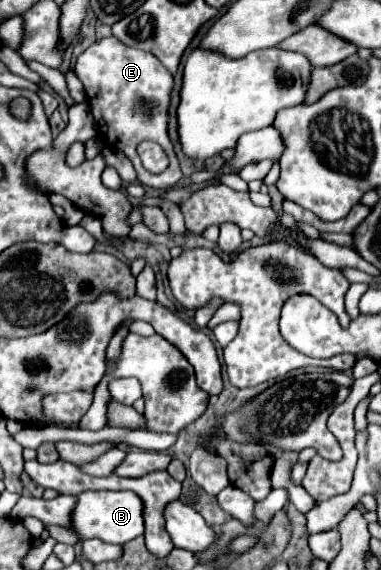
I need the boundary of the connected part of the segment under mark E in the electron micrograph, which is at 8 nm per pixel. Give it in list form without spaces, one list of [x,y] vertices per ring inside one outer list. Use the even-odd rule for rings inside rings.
[[[107,37],[97,43],[93,43],[89,49],[85,49],[77,63],[75,63],[75,75],[81,79],[89,103],[89,111],[99,127],[99,133],[103,135],[103,143],[111,151],[121,151],[135,167],[139,175],[139,183],[151,189],[167,191],[181,179],[179,159],[175,155],[173,143],[167,133],[169,125],[169,101],[173,91],[173,75],[159,63],[157,57],[153,57],[147,51],[133,49],[123,45],[121,41]],[[141,141],[155,141],[159,143],[169,157],[167,171],[153,175],[149,173],[137,155],[137,145]]]

